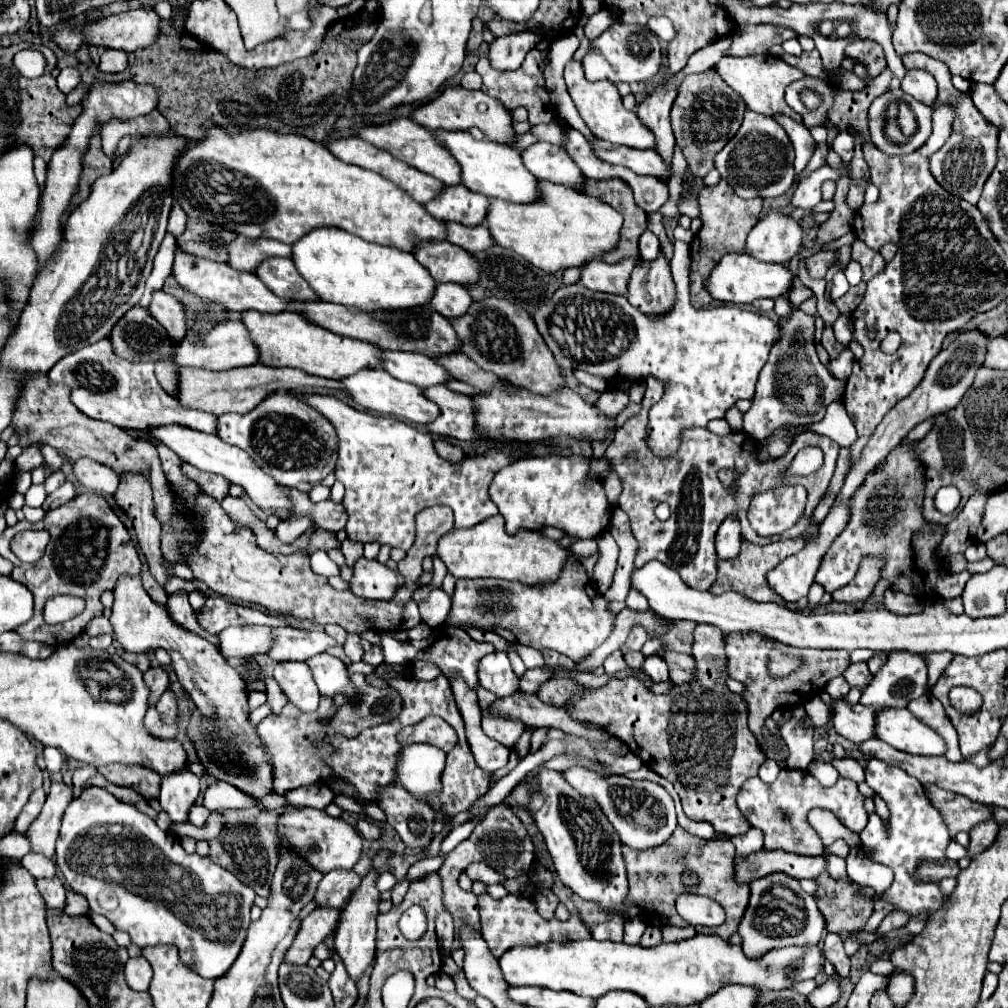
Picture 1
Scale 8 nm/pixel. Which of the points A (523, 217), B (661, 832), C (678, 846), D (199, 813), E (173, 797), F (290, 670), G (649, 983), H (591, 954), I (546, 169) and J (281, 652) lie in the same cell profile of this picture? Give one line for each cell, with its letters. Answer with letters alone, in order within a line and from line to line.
A
B
C
D
E
F
G H
I
J

